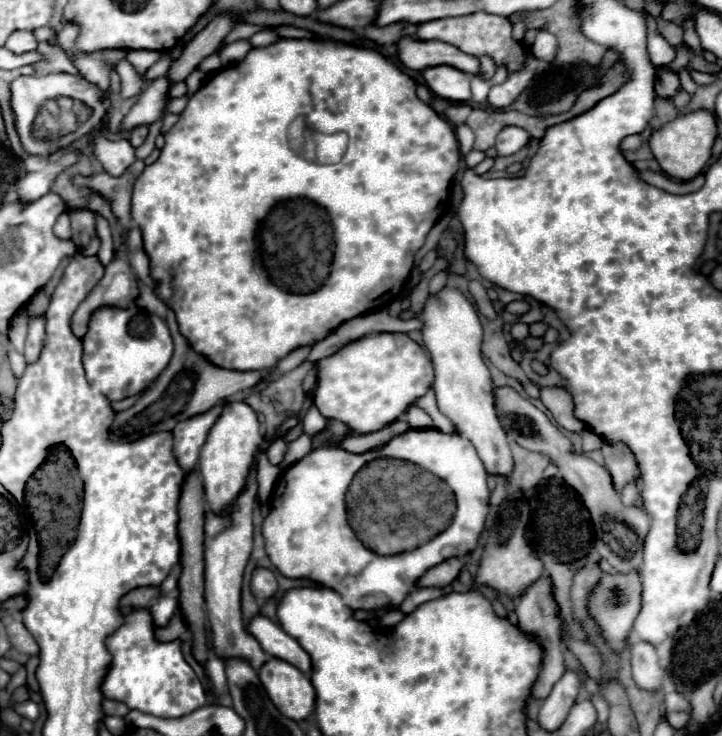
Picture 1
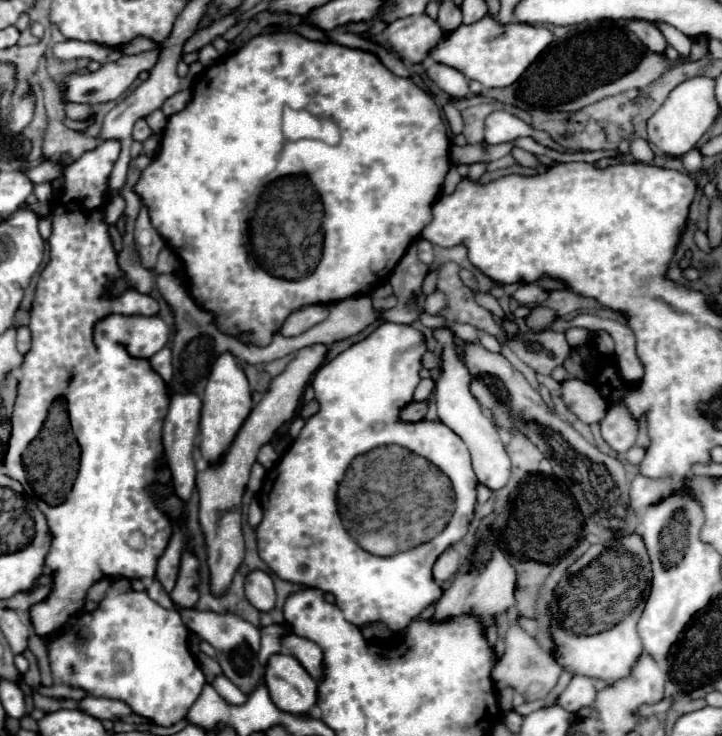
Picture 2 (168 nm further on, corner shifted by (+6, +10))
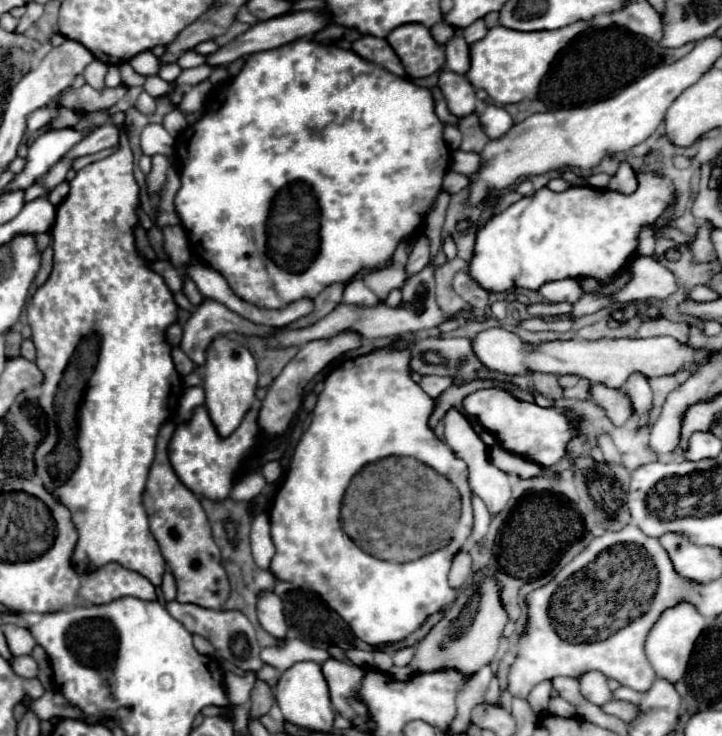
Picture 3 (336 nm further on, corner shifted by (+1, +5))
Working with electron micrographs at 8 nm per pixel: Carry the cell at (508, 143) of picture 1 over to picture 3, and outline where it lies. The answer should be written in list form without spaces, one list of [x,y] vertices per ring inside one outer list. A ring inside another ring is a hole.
[[[488,105],[486,109],[480,109],[478,117],[480,117],[484,133],[490,139],[498,139],[498,135],[502,135],[502,131],[506,131],[506,127],[510,127],[510,123],[514,123],[512,117],[508,115],[508,111],[498,105]]]

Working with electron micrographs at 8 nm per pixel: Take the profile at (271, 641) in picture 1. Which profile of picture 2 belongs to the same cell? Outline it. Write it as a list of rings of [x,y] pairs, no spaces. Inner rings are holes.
[[[285,634],[281,638],[281,646],[291,652],[299,662],[301,666],[315,678],[315,680],[321,680],[323,676],[323,670],[321,670],[321,660],[323,660],[323,652],[321,648],[307,640],[307,638],[301,638],[297,634]]]

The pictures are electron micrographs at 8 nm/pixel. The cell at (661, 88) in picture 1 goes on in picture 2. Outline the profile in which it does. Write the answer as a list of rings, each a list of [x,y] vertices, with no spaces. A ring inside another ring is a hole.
[[[635,20],[629,24],[629,30],[643,42],[643,46],[649,50],[649,52],[655,52],[655,54],[665,54],[665,48],[667,48],[667,42],[663,38],[663,34],[659,32],[659,28],[655,28],[653,24],[649,22],[643,22],[643,20]]]

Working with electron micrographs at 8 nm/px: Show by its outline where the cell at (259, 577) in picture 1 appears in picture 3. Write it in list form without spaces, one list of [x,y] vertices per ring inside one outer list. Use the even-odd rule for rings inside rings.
[[[262,593],[258,599],[258,619],[264,631],[268,631],[274,639],[286,639],[286,621],[282,613],[282,599],[276,593]]]

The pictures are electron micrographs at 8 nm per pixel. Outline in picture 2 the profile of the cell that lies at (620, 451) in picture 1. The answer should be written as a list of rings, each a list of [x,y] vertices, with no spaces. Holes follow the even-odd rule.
[[[625,406],[609,408],[607,416],[599,422],[601,436],[617,454],[625,454],[637,438],[637,420],[625,410]]]

